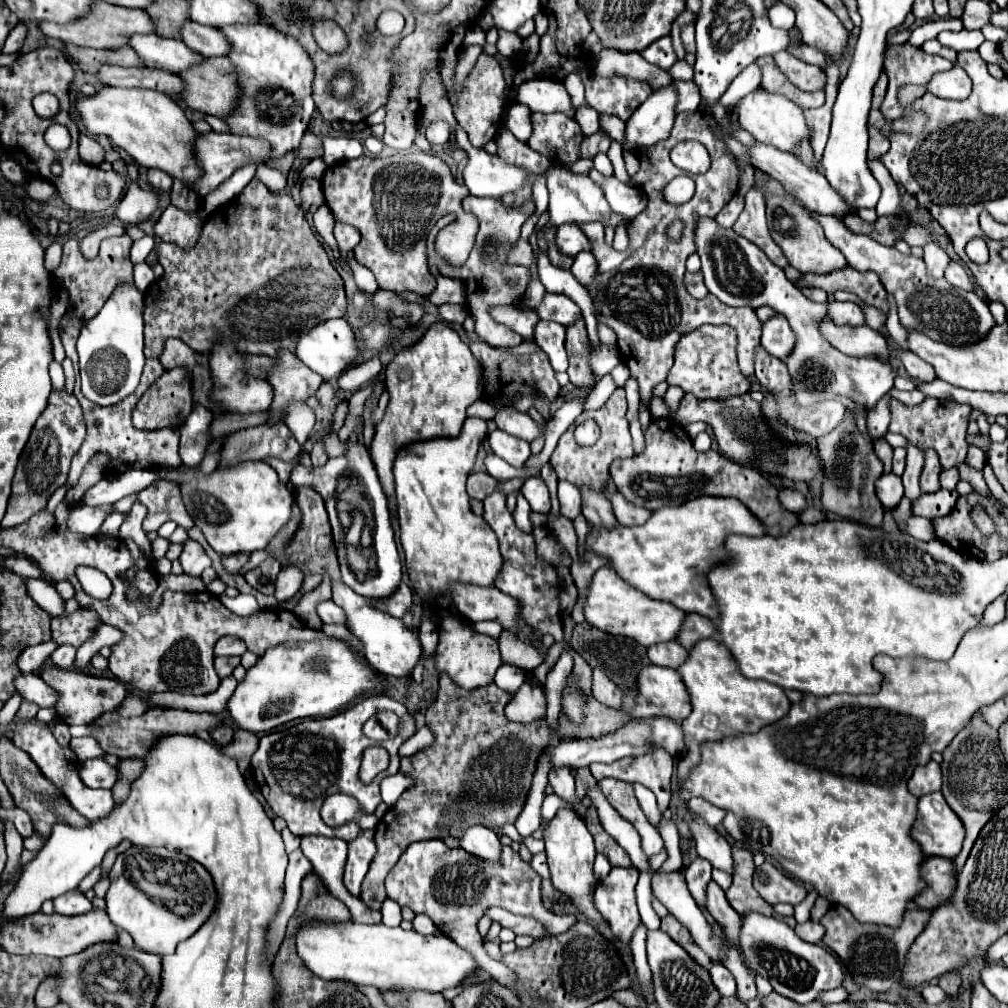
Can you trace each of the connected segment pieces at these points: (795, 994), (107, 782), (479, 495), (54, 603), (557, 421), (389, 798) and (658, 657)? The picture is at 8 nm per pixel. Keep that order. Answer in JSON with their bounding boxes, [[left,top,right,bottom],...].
[[740,913,844,1003],[80,759,120,789],[468,473,498,501],[26,579,64,617],[526,399,582,467],[380,773,414,805],[648,641,688,669]]

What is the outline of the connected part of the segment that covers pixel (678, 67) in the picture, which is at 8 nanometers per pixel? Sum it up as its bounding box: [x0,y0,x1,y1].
[668,60,694,81]

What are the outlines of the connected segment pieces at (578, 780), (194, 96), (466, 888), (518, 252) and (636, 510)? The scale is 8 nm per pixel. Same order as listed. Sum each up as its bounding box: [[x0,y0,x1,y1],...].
[[575,767,596,797],[180,57,238,117],[386,839,576,987],[506,238,538,278],[610,493,652,527]]

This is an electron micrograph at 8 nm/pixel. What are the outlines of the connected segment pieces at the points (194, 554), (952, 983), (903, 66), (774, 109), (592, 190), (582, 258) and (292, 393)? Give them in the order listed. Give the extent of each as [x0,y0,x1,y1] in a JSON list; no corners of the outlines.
[[180,539,210,577],[938,973,960,999],[880,43,952,121],[738,91,812,153],[546,165,632,229],[572,251,596,285],[268,349,322,423]]

